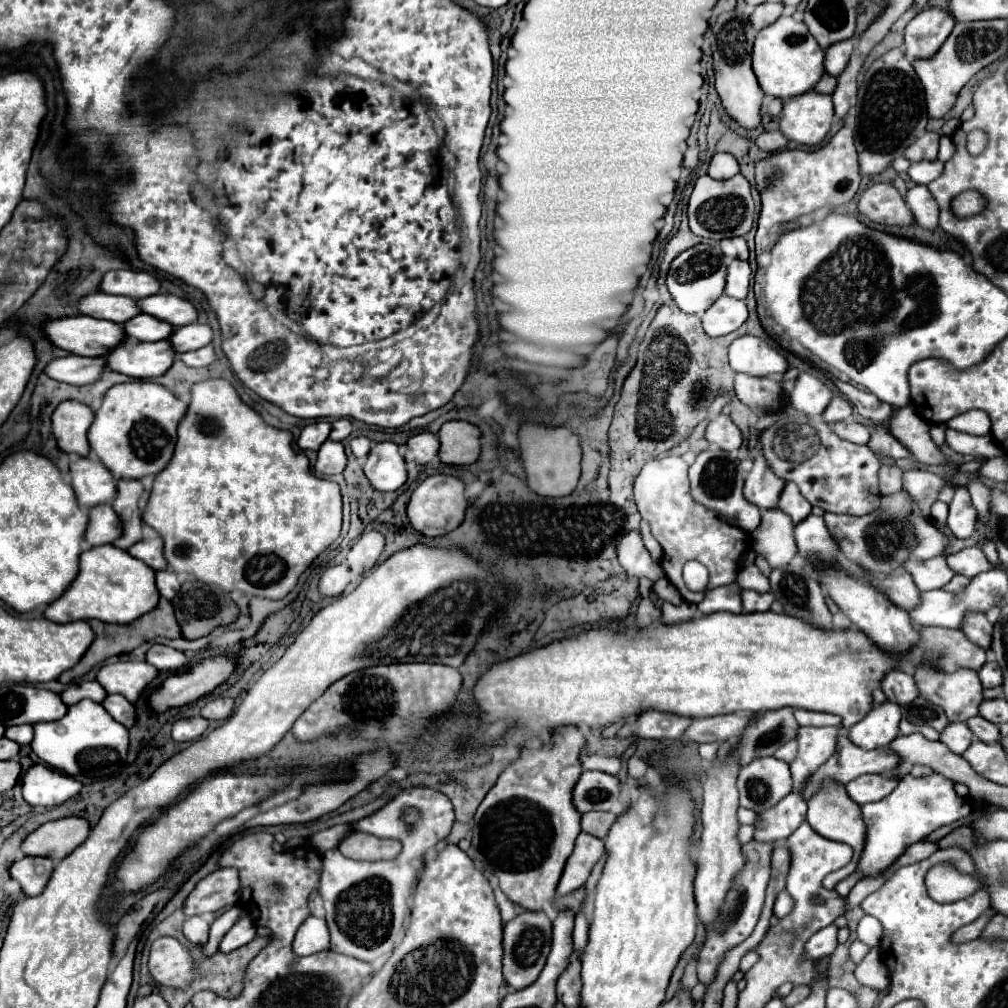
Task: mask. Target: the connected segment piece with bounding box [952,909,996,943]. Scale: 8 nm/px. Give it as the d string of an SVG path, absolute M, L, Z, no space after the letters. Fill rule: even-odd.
M986 909L976 921L972 921L972 923L960 927L960 929L952 935L952 943L968 943L968 941L978 939L980 933L982 933L982 929L984 929L984 925L986 925L986 921L988 921L994 913L996 913L994 909Z

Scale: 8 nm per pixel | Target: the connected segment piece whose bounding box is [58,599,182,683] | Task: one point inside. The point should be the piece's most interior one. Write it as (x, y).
(110, 640)

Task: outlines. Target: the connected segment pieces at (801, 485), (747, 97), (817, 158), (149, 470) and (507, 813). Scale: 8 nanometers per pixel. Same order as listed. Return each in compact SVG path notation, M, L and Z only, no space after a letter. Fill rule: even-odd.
M812 421L812 427L820 437L820 449L812 459L804 463L790 463L776 457L772 449L772 439L774 439L772 427L762 431L758 443L764 459L770 463L770 469L784 481L796 483L800 493L808 499L808 503L824 511L848 513L848 515L866 515L876 511L880 507L880 491L878 491L880 461L876 459L876 455L866 445L856 445L840 439L824 421Z
M736 15L726 21L726 25L712 35L712 53L714 53L714 73L716 73L716 91L722 99L726 113L744 129L758 129L762 123L762 103L764 93L752 71L752 45L756 31L750 25L746 15Z
M842 127L826 147L818 151L780 151L762 159L756 165L756 187L762 197L762 211L758 219L756 245L768 233L772 225L794 221L798 215L812 213L820 207L840 207L852 201L860 187L858 157L854 146L854 131Z
M148 381L114 385L104 395L102 407L88 429L88 441L94 455L106 465L114 479L142 479L158 475L174 453L176 427L186 413L186 403L176 399L168 389ZM136 473L136 475L126 475Z
M562 727L554 731L548 743L540 749L522 749L520 759L514 761L496 781L496 785L488 791L484 801L480 803L474 815L474 835L476 849L488 861L488 871L498 875L500 889L524 909L536 911L542 909L542 903L552 901L556 897L556 885L562 875L564 863L574 849L574 841L580 833L580 813L574 811L574 803L570 799L570 791L574 791L574 783L578 775L582 775L580 751L586 745L586 739L578 727Z

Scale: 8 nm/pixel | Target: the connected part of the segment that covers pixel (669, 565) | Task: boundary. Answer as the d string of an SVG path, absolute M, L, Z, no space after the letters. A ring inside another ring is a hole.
M662 457L648 461L634 483L634 501L642 515L642 519L650 525L654 539L662 545L664 557L662 557L662 569L666 577L676 585L682 599L688 603L700 603L704 599L704 593L708 589L730 585L736 581L738 567L742 561L742 555L746 553L748 535L740 527L730 527L722 515L716 511L710 511L708 507L702 507L700 503L694 503L690 495L690 481L688 481L688 465L682 457ZM690 559L700 561L710 571L710 581L706 585L706 591L690 591L682 581L682 565Z

